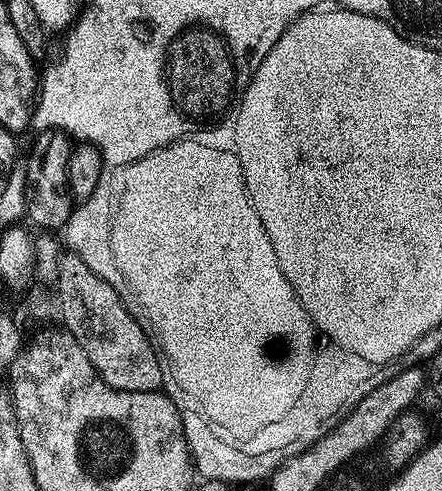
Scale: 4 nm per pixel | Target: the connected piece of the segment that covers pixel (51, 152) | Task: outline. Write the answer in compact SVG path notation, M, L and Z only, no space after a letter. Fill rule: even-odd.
M44 130L35 137L34 145L25 155L28 191L25 217L28 220L30 218L31 227L39 226L42 230L61 231L71 212L76 209L76 203L71 198L68 188L68 156L71 149L72 142L67 135L57 130Z

